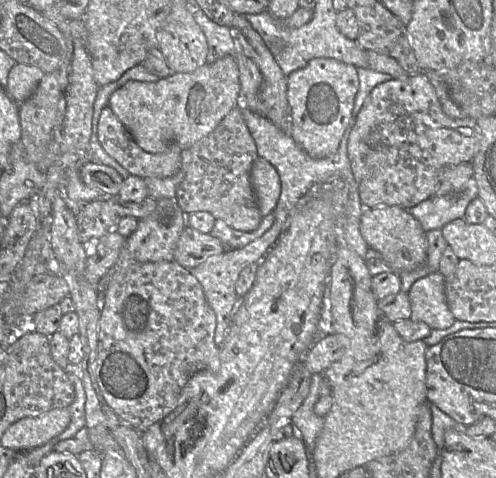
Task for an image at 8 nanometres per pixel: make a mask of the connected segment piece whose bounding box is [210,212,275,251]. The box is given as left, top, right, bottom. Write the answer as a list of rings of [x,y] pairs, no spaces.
[[[274,212],[264,216],[254,231],[244,232],[230,227],[225,221],[216,219],[210,235],[218,238],[226,251],[240,249],[250,242],[261,237],[266,231],[270,229],[275,220]]]

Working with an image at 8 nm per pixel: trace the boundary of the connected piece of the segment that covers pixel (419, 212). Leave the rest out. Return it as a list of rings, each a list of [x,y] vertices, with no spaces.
[[[472,176],[460,192],[430,197],[407,210],[427,232],[432,229],[441,229],[457,218],[464,218],[467,206],[477,197],[478,186]]]

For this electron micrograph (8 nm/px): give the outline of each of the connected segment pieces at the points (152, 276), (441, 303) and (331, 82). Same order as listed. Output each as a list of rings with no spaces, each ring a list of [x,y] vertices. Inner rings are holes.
[[[175,261],[135,263],[120,272],[117,272],[110,284],[101,295],[101,319],[99,329],[98,352],[96,360],[96,380],[105,402],[118,415],[121,421],[130,425],[139,432],[143,432],[152,425],[160,422],[177,405],[178,398],[188,380],[197,372],[219,370],[219,349],[214,342],[216,328],[216,315],[207,302],[203,287],[200,282]]]
[[[440,272],[418,279],[409,289],[410,320],[426,323],[431,329],[445,329],[456,320],[445,296],[445,277]]]
[[[314,58],[311,59],[307,65],[301,69],[298,69],[287,76],[287,100],[290,106],[291,114],[291,137],[296,144],[301,147],[310,157],[320,159],[333,154],[340,145],[345,130],[349,124],[351,113],[354,107],[355,96],[359,89],[359,77],[357,73],[357,67],[352,64],[346,64],[344,62],[332,59],[332,58]]]

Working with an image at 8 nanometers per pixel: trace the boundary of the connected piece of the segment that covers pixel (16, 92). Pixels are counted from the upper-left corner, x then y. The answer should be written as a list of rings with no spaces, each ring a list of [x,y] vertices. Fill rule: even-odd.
[[[17,63],[9,73],[6,91],[17,104],[22,104],[31,97],[44,75],[36,66]]]

